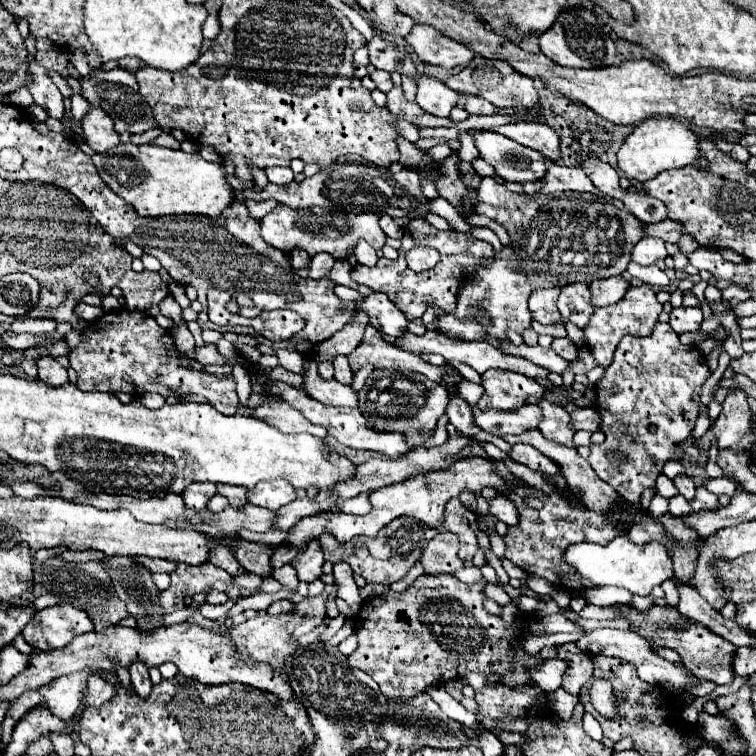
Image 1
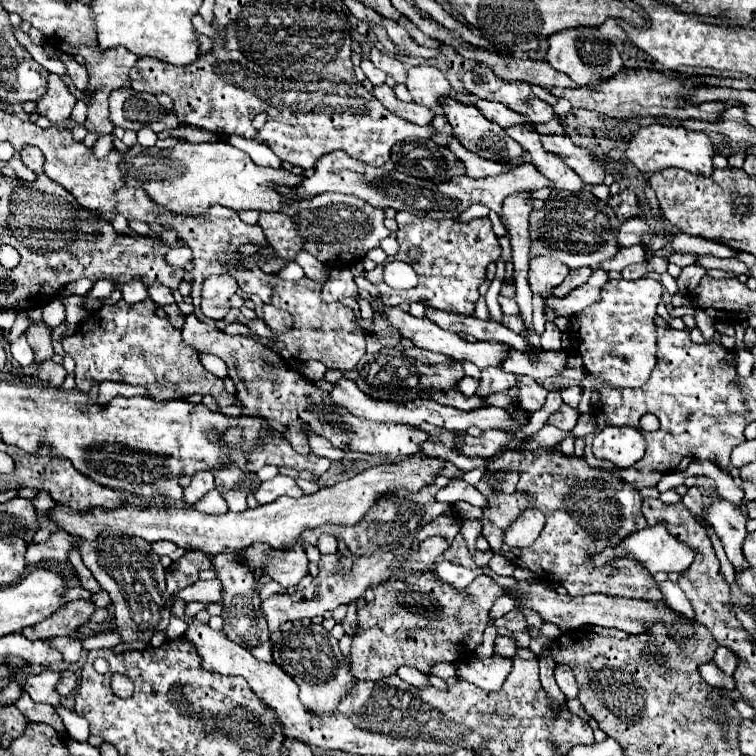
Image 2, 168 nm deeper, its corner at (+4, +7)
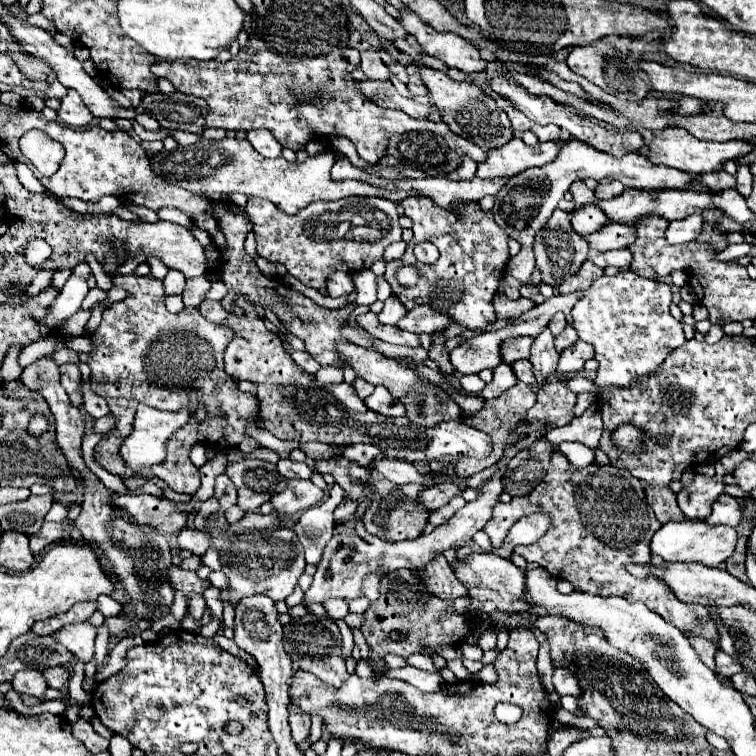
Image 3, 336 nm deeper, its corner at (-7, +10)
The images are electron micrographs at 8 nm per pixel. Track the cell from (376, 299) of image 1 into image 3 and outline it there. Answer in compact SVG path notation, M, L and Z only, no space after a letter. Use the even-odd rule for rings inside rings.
M514 337L514 339L504 341L504 345L500 345L502 361L512 365L518 359L528 359L530 357L530 345L532 345L532 337Z

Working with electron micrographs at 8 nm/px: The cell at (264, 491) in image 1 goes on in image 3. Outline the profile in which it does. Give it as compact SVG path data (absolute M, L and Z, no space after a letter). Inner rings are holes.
M288 479L286 489L282 493L276 493L270 503L274 509L282 515L294 515L302 509L308 509L316 503L320 503L324 497L324 491L318 489L312 481L304 479Z

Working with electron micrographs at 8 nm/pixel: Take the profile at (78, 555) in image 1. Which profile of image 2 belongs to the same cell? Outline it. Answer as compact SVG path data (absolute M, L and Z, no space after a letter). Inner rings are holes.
M55 530L49 540L45 542L29 542L27 544L27 554L25 560L31 564L37 564L41 560L67 560L69 550L77 546L77 540L67 534L65 530Z

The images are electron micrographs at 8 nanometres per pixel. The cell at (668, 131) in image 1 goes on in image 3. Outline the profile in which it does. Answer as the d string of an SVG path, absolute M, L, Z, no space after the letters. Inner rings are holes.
M668 127L664 131L660 131L648 147L648 159L656 165L666 165L666 167L674 167L692 175L704 175L704 173L712 173L712 171L722 171L724 163L728 159L738 159L746 153L752 151L752 143L738 139L738 141L700 141L694 135L690 135L686 129L680 127Z

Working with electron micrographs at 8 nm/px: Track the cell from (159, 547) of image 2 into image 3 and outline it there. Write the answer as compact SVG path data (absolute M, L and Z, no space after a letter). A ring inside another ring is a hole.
M182 529L178 533L178 547L186 549L194 555L204 555L206 549L210 545L210 535L206 529L198 531L198 529Z

